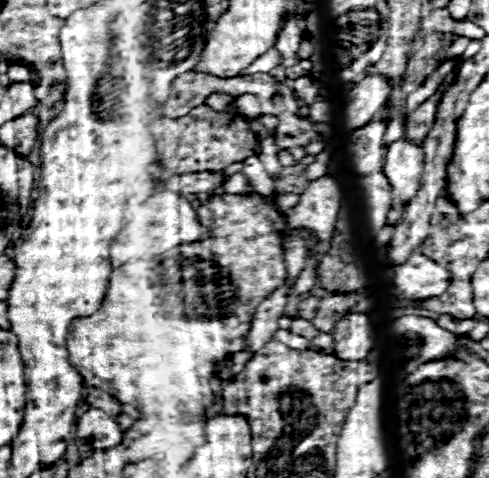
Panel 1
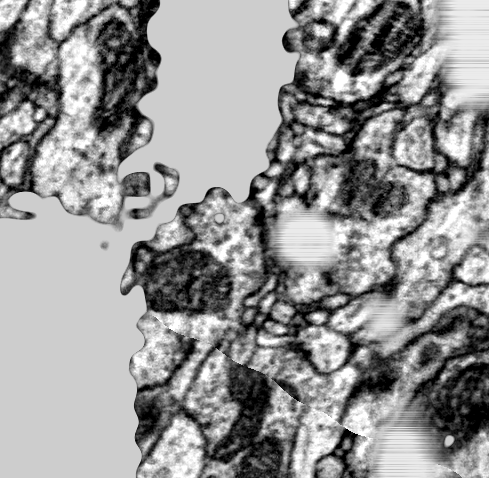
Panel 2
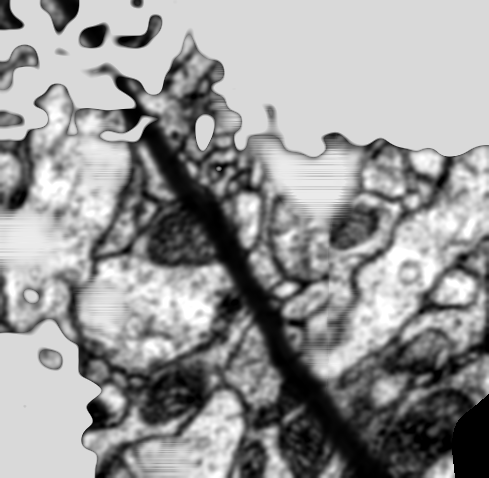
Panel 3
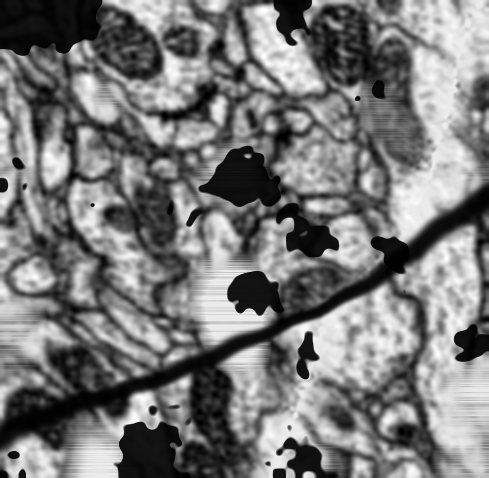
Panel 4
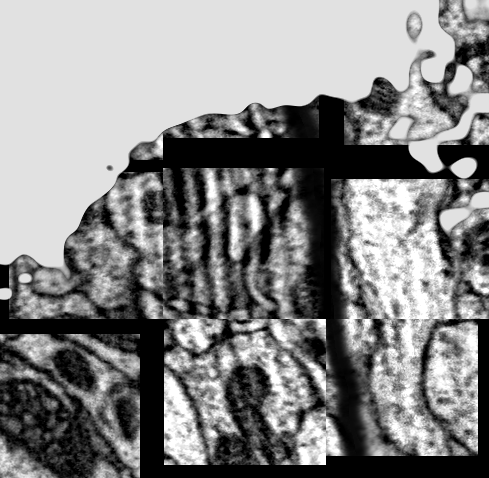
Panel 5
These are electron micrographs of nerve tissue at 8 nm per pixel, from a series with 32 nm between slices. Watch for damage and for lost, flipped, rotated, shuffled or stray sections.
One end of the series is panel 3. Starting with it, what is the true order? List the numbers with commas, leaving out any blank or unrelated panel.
3, 2, 5, 4, 1

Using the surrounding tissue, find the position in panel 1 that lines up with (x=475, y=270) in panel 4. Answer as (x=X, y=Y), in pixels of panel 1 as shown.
(x=13, y=288)

